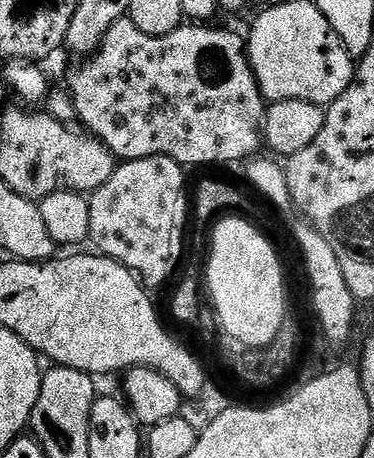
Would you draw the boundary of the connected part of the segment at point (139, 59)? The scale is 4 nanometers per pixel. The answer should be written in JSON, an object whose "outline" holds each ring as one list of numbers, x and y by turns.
{"outline":[[123,16,117,20,115,27,111,27,111,31,107,31,107,35,103,39,103,43,97,48,96,53,84,58,80,62,81,66,74,71,69,77,69,84,67,84,67,90,69,96,74,101,75,111,77,112,77,121,80,124,85,124,90,134,96,137,98,141,102,141,105,146,112,151,114,158,120,159,121,161,134,161,135,159,147,159,148,157,170,157,180,163,182,167,190,167,189,165,217,165,220,161,241,161,240,163,248,162,250,159,258,156,263,149,263,138,261,136,261,122,265,120,265,111,267,108,267,102,261,95,261,88,259,83,255,79,253,74,253,68,249,62,249,54,247,52,247,41,244,36,241,37,237,33,232,33,229,29,209,29,213,27,206,27,201,23,185,23,182,24,181,28,171,31,171,35,147,35,147,31,139,31,139,27,135,27,135,23,129,16]]}

